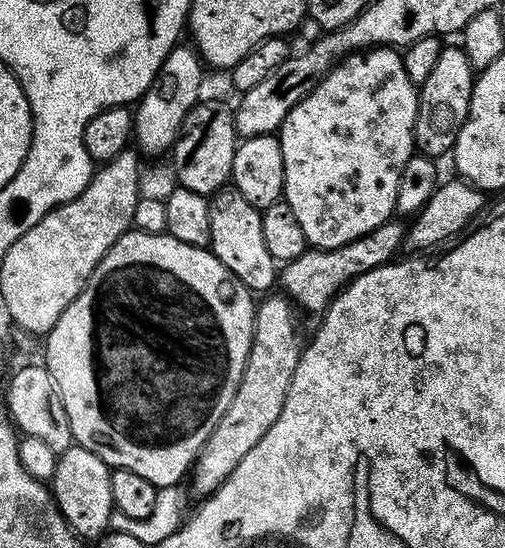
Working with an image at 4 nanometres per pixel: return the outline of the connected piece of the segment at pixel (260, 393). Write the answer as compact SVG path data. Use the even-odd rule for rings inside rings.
M274 295L263 296L257 302L252 347L236 395L232 395L228 411L224 411L220 423L216 423L212 435L208 435L194 460L189 481L198 499L209 497L228 480L240 459L260 443L264 431L268 431L268 427L280 419L280 411L284 411L284 399L288 399L288 387L292 387L292 375L296 375L296 363L302 354L304 341L298 338L295 306L285 296L270 296Z

